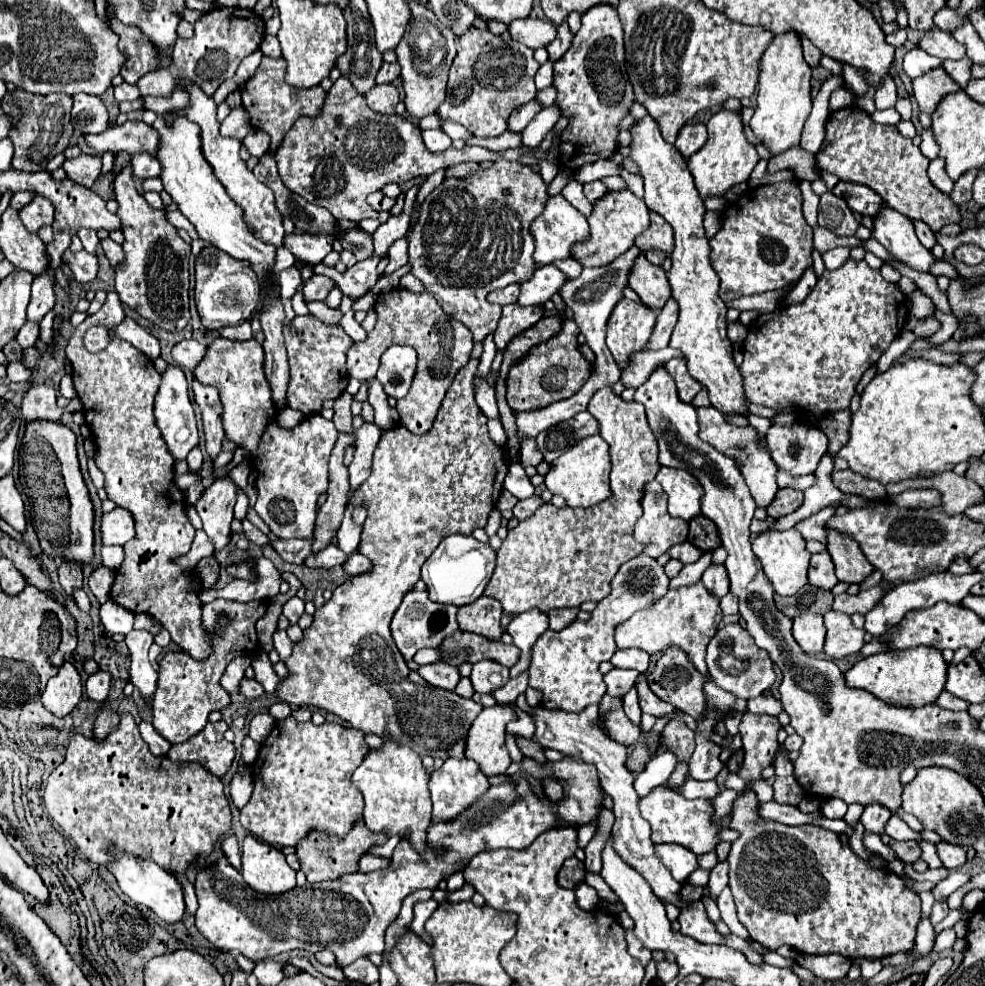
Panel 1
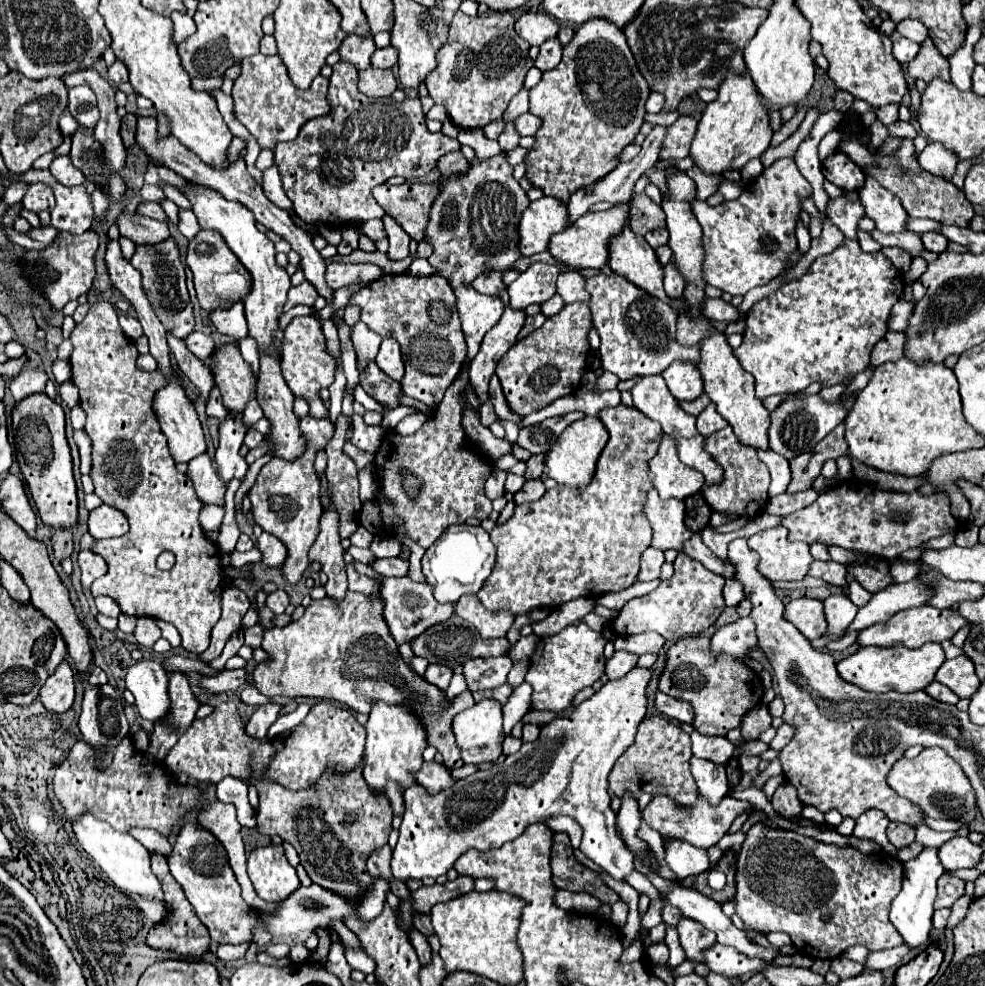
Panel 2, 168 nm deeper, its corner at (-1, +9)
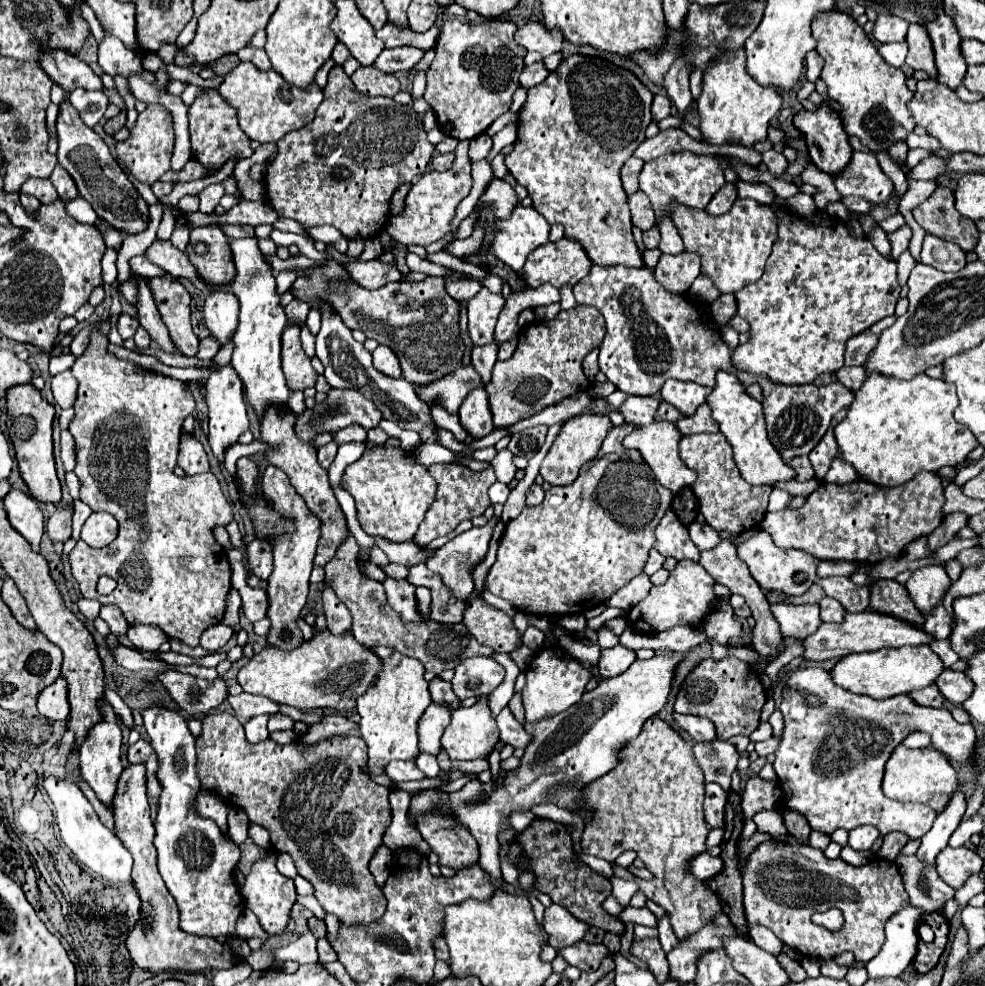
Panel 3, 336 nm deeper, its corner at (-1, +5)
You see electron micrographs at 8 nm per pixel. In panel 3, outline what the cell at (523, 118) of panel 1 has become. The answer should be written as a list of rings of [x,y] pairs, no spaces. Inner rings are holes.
[[[483,132],[483,134],[479,134],[475,140],[471,140],[469,158],[471,158],[473,162],[483,160],[483,158],[491,152],[491,148],[493,148],[493,138],[491,138],[487,132]]]

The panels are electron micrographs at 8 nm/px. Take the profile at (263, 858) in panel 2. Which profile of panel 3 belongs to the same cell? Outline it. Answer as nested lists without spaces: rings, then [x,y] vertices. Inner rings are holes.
[[[271,850],[265,858],[257,860],[253,866],[251,866],[251,872],[247,874],[247,880],[245,880],[245,898],[247,898],[247,908],[251,908],[255,912],[255,916],[259,918],[261,926],[265,932],[269,932],[271,936],[275,934],[281,934],[289,922],[289,912],[291,912],[291,906],[295,904],[297,900],[297,892],[295,892],[295,884],[291,878],[283,876],[279,870],[277,870],[277,852]]]

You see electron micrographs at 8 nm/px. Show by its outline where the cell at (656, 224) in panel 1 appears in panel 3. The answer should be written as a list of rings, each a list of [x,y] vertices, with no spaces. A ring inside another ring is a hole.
[[[637,190],[633,196],[629,196],[629,208],[631,208],[631,220],[633,226],[641,230],[649,230],[655,226],[655,212],[651,202],[647,200],[647,194]]]

